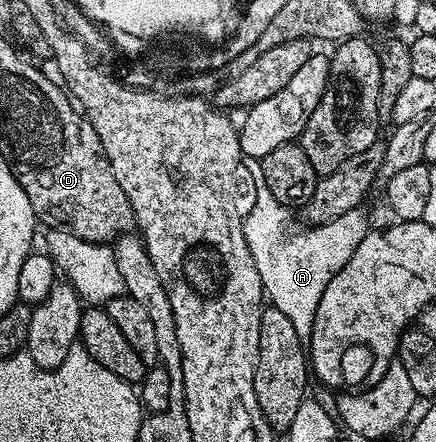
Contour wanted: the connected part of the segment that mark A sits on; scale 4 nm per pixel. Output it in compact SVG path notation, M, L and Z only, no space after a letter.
M259 181L255 185L255 205L251 205L251 213L247 213L243 225L247 249L251 249L268 302L290 318L302 341L308 340L314 327L315 309L328 281L351 259L359 241L370 230L371 223L365 220L363 212L348 211L343 217L335 217L335 221L305 225L302 231L294 233L289 229L290 212L275 201L265 183Z

